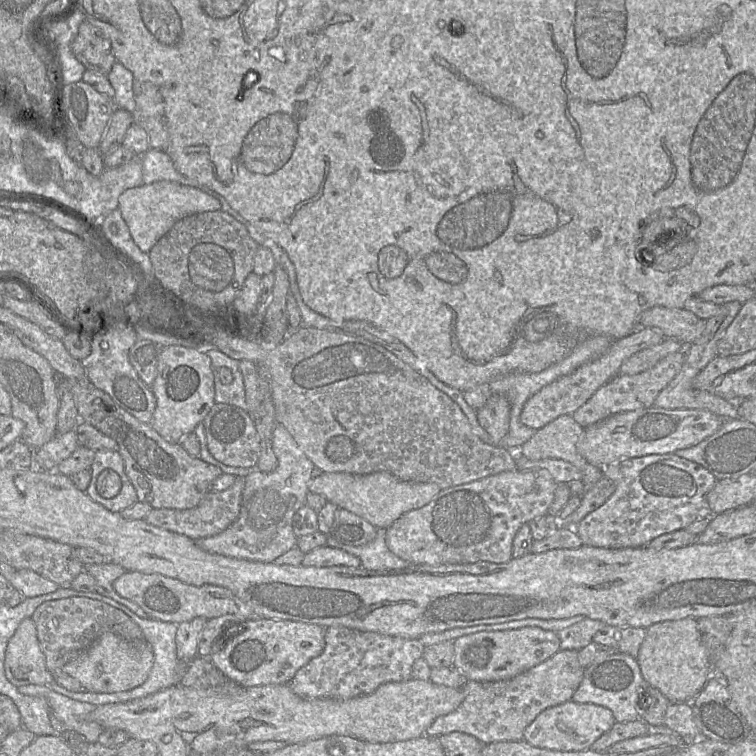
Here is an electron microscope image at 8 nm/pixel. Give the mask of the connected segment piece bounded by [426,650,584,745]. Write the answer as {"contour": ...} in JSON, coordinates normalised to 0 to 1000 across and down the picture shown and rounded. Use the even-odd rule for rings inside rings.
{"contour":[[[739,860],[717,877],[677,897],[634,902],[619,901],[612,909],[614,925],[598,942],[578,948],[566,962],[567,975],[597,968],[627,974],[639,985],[659,980],[692,978],[694,963],[721,938],[757,926],[772,892],[762,860]]]}

